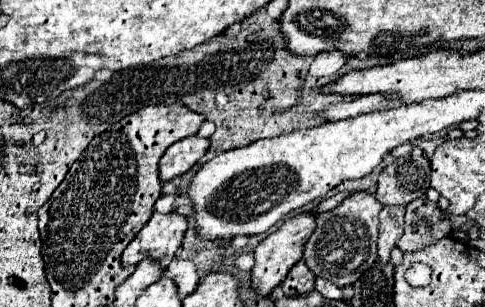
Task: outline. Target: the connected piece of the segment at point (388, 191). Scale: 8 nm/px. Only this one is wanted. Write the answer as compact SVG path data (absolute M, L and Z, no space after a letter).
M407 156L391 162L377 182L377 200L383 206L409 204L429 190L429 160L425 156Z

